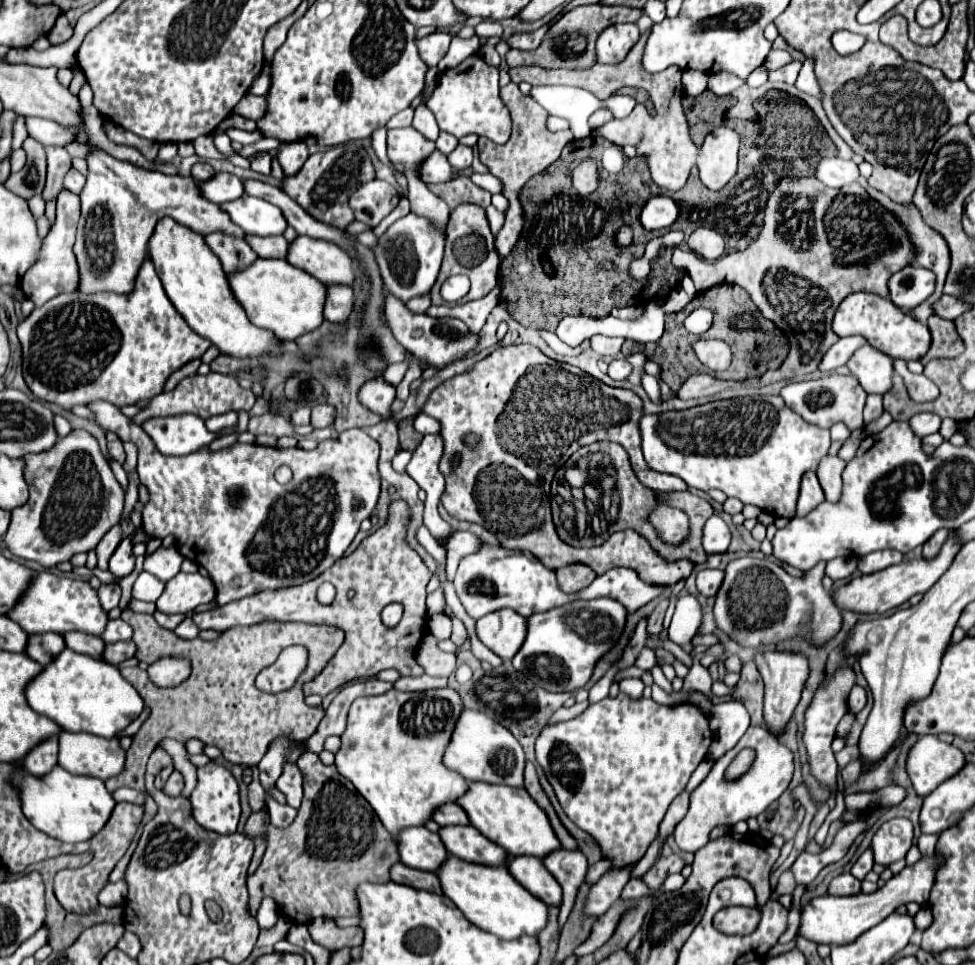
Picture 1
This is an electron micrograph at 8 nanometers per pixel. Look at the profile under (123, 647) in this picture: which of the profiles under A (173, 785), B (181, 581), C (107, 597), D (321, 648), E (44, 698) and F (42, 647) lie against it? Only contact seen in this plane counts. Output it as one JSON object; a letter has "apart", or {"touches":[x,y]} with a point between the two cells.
{"A":"apart","B":"apart","C":"apart","D":{"touches":[136,647]},"E":{"touches":[109,663]},"F":"apart"}

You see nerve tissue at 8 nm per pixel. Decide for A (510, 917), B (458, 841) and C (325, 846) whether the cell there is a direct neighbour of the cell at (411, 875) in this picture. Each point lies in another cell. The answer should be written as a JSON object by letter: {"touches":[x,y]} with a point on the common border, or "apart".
{"A":{"touches":[439,882]},"B":"apart","C":{"touches":[391,868]}}

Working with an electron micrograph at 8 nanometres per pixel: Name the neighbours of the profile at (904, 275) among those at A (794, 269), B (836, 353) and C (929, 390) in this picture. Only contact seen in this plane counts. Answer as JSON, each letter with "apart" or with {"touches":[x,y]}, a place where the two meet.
{"A":{"touches":[893,274]},"B":"apart","C":"apart"}

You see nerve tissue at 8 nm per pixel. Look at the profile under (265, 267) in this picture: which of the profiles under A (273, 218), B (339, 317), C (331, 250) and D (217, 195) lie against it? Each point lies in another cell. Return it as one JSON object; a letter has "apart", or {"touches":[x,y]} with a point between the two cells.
{"A":"apart","B":{"touches":[323,303]},"C":{"touches":[306,272]},"D":"apart"}

